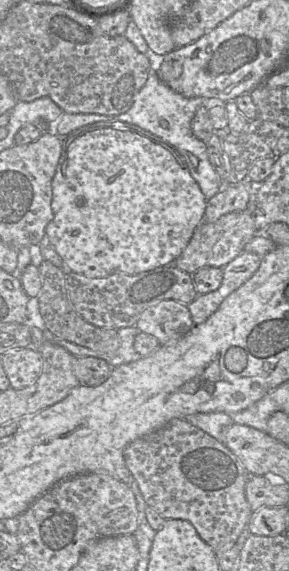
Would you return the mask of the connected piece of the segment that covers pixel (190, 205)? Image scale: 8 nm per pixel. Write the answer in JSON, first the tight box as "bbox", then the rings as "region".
{"bbox":[45,121,207,278],"region":[[[120,121],[97,122],[59,137],[62,154],[52,181],[53,220],[46,227],[45,243],[58,253],[64,263],[64,268],[88,278],[104,278],[116,272],[136,275],[172,265],[189,243],[196,228],[202,223],[207,201],[178,151],[150,132]]]}

